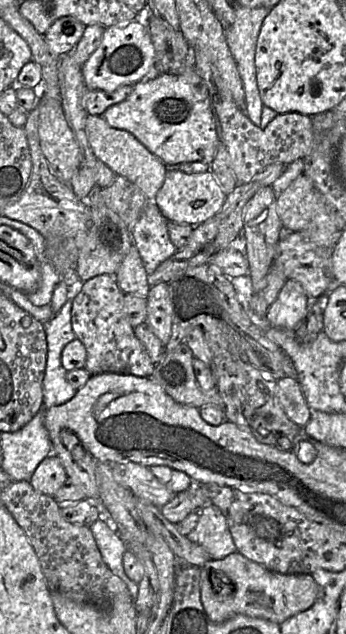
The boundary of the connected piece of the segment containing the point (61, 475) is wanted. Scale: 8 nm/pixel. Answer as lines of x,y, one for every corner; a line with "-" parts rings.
52,454
40,462
30,479
30,484
36,491
54,497
66,479
64,466
59,458

